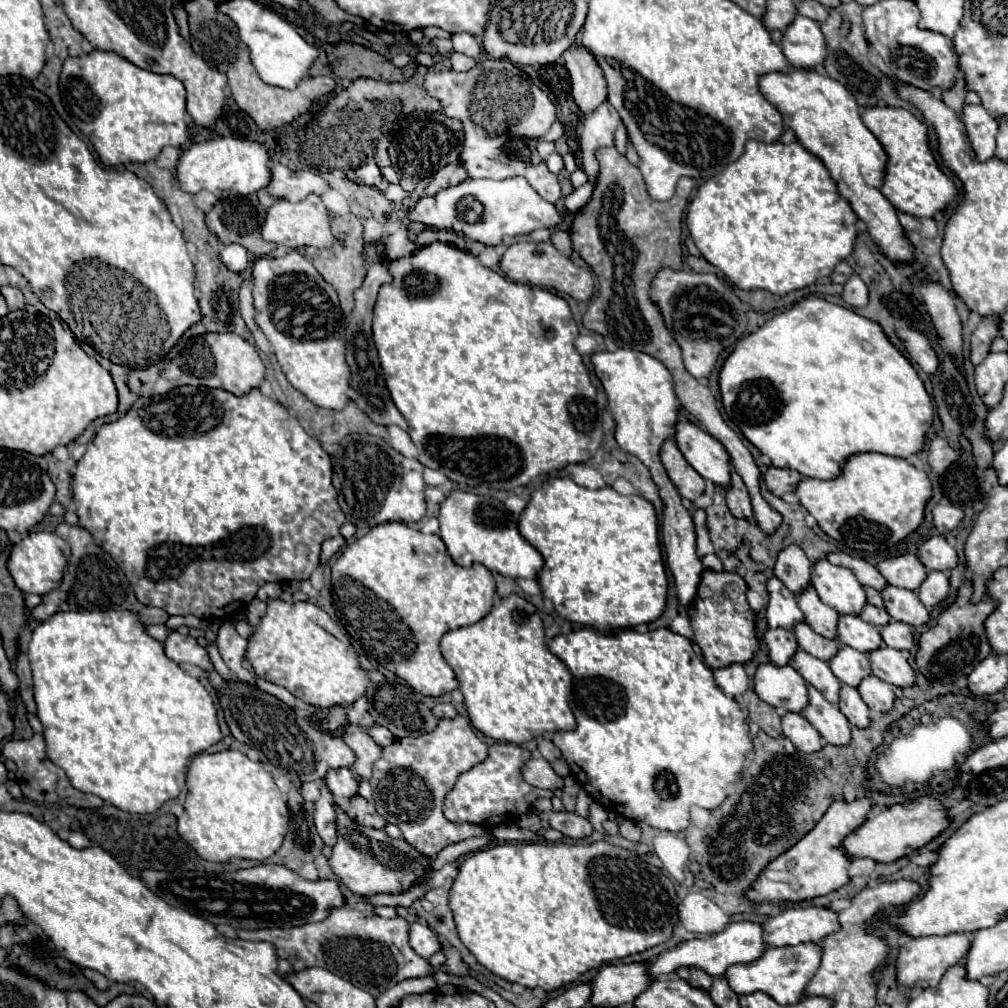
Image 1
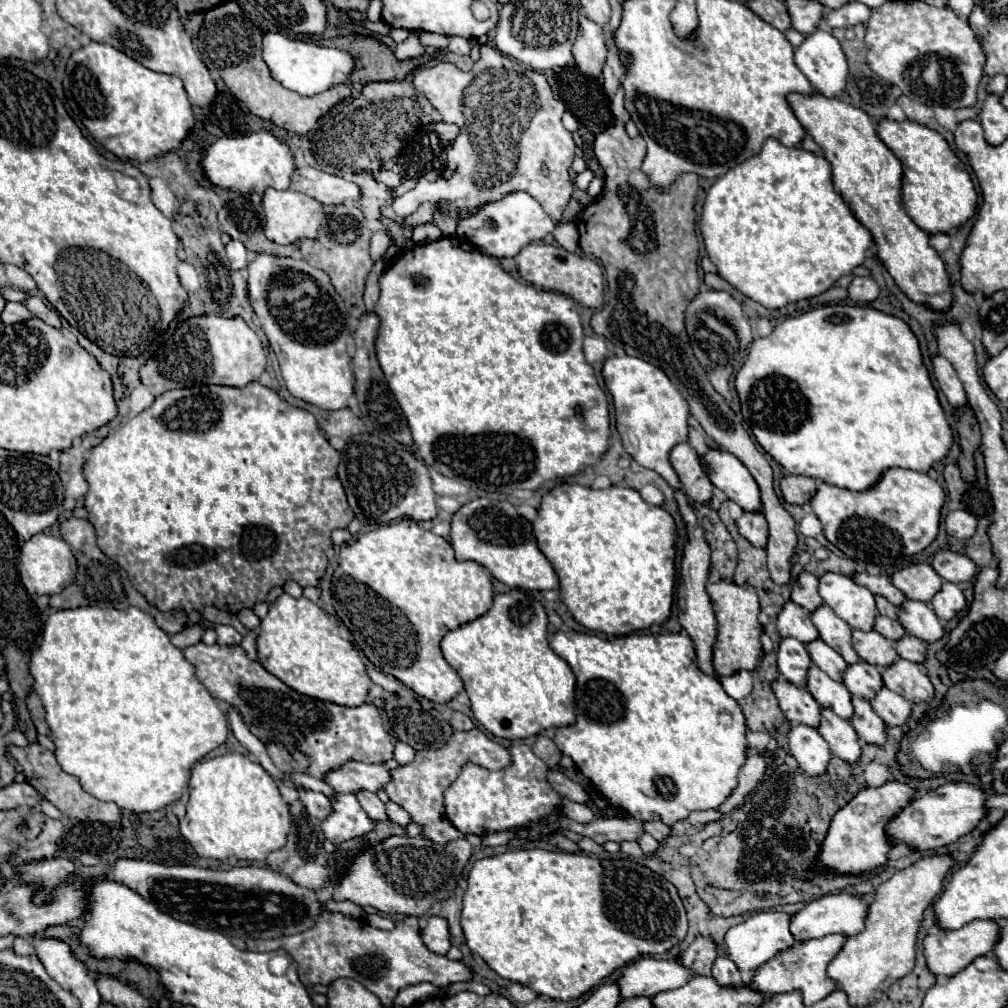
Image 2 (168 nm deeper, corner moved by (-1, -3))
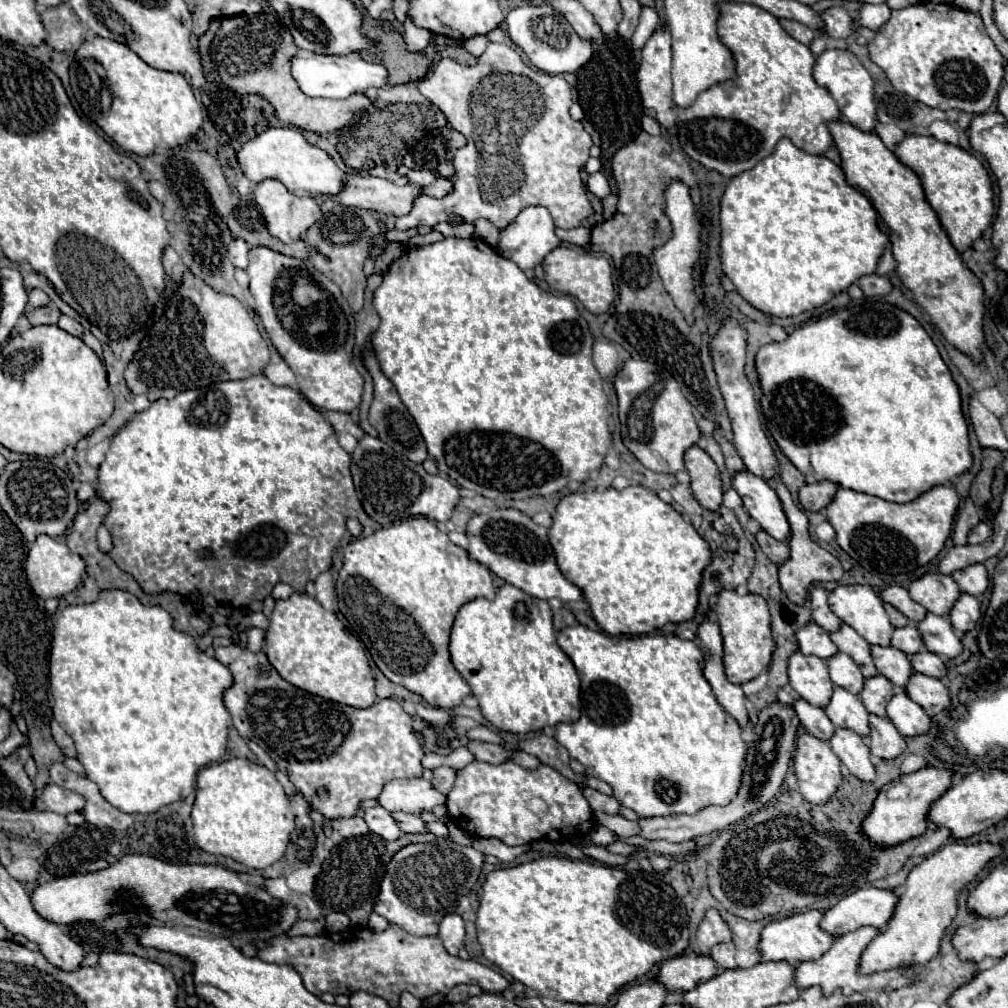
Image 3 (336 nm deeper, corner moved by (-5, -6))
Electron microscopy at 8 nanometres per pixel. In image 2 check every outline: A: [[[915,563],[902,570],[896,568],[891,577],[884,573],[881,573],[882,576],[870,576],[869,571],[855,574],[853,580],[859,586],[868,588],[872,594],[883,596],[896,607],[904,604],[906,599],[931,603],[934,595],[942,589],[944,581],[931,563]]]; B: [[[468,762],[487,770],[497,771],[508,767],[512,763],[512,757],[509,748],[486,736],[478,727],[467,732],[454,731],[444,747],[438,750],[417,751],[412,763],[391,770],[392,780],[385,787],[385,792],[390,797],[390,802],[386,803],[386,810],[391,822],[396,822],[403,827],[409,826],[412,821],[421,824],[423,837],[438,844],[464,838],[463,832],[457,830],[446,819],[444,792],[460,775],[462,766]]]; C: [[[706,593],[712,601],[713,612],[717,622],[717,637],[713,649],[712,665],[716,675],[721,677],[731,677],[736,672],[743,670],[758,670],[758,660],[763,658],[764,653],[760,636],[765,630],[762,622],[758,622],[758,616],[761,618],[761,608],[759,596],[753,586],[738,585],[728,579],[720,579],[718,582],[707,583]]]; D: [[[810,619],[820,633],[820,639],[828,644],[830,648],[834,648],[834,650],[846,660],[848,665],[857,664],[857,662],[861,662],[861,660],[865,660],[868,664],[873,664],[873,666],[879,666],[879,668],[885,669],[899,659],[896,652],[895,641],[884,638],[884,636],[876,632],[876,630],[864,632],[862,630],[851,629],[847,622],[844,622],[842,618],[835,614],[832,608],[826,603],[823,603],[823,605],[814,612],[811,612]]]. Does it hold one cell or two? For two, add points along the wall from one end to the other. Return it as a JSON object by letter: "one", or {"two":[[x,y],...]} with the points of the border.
{"A":{"two":[[891,577],[891,581],[907,598]]},"B":{"two":[[390,801],[394,801],[406,810],[413,820]]},"C":"one","D":{"two":[[853,630],[851,632],[852,647],[861,659]]}}

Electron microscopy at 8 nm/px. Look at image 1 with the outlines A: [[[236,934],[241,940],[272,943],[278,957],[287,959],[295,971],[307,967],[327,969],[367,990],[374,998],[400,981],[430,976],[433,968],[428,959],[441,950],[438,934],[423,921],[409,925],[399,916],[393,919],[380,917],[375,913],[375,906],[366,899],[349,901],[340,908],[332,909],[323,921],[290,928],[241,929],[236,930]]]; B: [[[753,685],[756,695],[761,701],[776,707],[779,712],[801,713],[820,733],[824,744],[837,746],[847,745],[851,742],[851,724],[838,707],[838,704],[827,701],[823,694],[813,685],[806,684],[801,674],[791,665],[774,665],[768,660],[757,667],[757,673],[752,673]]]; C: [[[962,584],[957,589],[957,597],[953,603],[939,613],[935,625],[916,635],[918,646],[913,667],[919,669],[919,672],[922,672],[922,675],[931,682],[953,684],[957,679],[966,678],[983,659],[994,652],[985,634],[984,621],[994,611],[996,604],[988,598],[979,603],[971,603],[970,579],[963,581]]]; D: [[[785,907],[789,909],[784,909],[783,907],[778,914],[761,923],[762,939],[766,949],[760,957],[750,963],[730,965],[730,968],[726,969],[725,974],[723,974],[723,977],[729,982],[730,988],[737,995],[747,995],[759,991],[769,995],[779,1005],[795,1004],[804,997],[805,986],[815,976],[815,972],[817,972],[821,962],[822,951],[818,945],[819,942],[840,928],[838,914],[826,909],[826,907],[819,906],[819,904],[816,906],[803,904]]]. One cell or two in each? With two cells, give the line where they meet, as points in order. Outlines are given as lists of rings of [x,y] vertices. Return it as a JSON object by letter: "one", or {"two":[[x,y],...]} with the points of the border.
{"A":{"two":[[410,925],[407,929],[408,944],[420,956],[427,959]]},"B":{"two":[[806,684],[807,703],[802,712]]},"C":"one","D":{"two":[[817,944],[814,942],[800,942],[795,945],[768,946],[766,948]]}}

